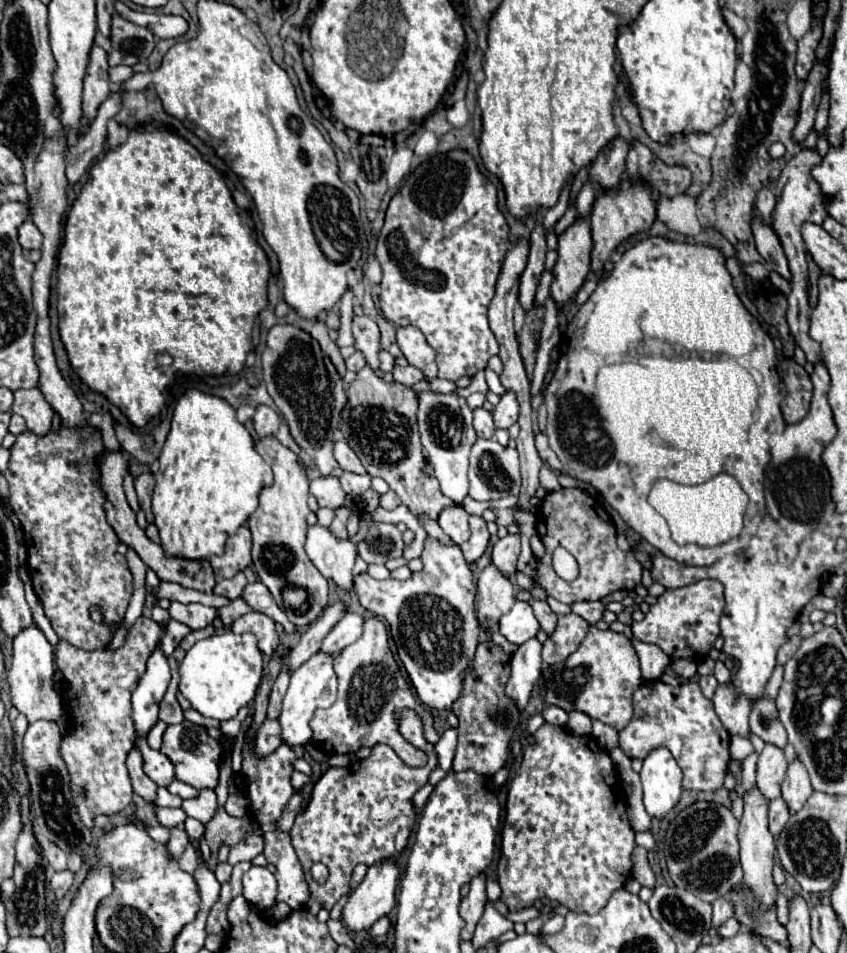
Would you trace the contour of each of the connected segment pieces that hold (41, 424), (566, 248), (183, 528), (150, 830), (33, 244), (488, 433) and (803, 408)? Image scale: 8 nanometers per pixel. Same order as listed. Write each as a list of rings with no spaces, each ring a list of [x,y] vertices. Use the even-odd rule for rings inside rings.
[[[18,389],[14,393],[12,411],[24,417],[26,427],[34,433],[48,433],[48,429],[52,429],[54,409],[48,405],[40,389]]]
[[[576,217],[576,221],[558,237],[558,259],[552,269],[554,281],[550,289],[550,295],[558,305],[570,301],[570,297],[576,295],[584,283],[590,271],[590,251],[590,223],[582,217]]]
[[[188,389],[176,403],[176,409],[174,409],[174,415],[172,415],[172,427],[170,427],[170,433],[166,437],[166,443],[164,443],[164,449],[160,453],[160,469],[156,473],[156,487],[154,487],[154,495],[152,495],[152,509],[154,509],[154,515],[156,515],[156,525],[160,529],[160,539],[162,539],[162,547],[164,551],[168,553],[168,557],[176,555],[176,557],[188,557],[188,559],[206,559],[206,557],[212,557],[212,555],[220,555],[224,553],[224,543],[226,539],[236,533],[246,521],[248,517],[256,511],[258,507],[258,495],[264,487],[270,487],[272,485],[272,469],[264,463],[264,459],[256,453],[254,449],[254,439],[252,435],[248,433],[248,429],[236,419],[236,409],[222,397],[216,397],[216,395],[208,395],[208,393],[202,393],[198,389]]]
[[[156,825],[156,827],[146,827],[146,833],[148,833],[154,841],[158,841],[158,843],[168,843],[168,839],[170,839],[170,831],[164,829],[164,827],[160,827],[160,825]]]
[[[26,219],[20,227],[18,227],[18,241],[24,249],[38,249],[42,245],[42,233],[38,231],[38,227],[32,223],[32,219]]]
[[[484,407],[474,409],[474,429],[476,429],[478,437],[484,437],[484,439],[492,439],[492,435],[494,435],[492,413],[486,411]]]
[[[794,359],[782,361],[782,379],[786,383],[788,395],[782,401],[782,413],[786,423],[798,423],[806,417],[812,399],[810,375]]]

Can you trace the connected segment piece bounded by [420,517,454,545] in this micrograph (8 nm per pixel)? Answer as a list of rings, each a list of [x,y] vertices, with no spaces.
[[[420,517],[420,525],[426,529],[426,533],[428,533],[430,537],[438,539],[440,543],[444,543],[444,545],[454,545],[454,541],[452,541],[452,539],[448,539],[448,535],[440,529],[440,525],[438,525],[438,523],[434,523],[434,521],[430,521],[428,517]]]

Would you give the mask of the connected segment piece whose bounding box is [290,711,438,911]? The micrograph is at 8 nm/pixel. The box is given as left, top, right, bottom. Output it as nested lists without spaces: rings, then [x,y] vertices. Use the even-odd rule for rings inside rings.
[[[398,711],[396,722],[398,728],[408,730],[408,741],[428,755],[428,763],[424,767],[408,767],[392,747],[376,745],[364,761],[356,761],[346,769],[330,767],[316,781],[308,807],[296,817],[290,831],[310,893],[326,911],[350,891],[350,875],[358,863],[372,865],[384,859],[396,859],[402,853],[416,821],[412,797],[426,785],[430,771],[438,765],[432,743],[424,739],[420,717],[412,711]],[[316,861],[324,863],[330,871],[326,883],[316,883],[310,875],[310,867]]]

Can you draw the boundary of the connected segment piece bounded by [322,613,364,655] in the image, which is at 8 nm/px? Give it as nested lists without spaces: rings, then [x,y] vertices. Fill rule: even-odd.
[[[346,613],[342,621],[334,625],[332,633],[328,633],[328,637],[324,639],[322,651],[332,655],[340,653],[344,647],[352,645],[362,635],[362,629],[364,629],[364,617],[358,613]]]

